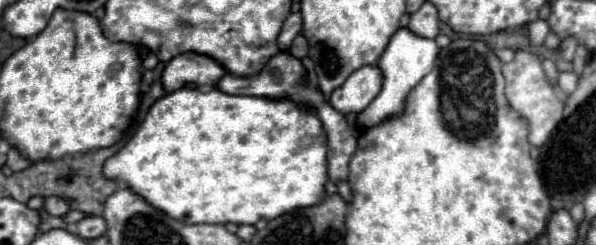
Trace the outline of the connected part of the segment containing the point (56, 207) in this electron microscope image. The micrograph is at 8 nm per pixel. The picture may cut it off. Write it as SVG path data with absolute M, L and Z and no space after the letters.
M48 196L48 198L44 198L44 208L42 210L52 214L52 216L58 216L58 214L64 216L70 210L70 204L66 200L58 198L58 196Z

